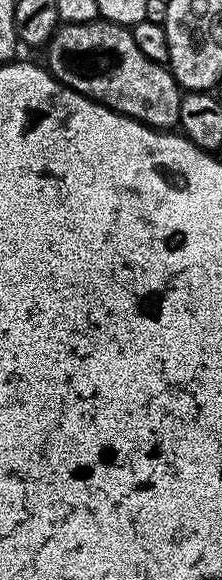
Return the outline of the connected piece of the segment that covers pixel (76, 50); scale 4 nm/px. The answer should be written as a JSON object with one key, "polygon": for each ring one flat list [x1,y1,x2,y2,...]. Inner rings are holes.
{"polygon":[[102,18,90,20,84,24,63,24,47,43,45,55,47,55,47,61,45,61,47,71,60,84,64,84,75,92,80,92,82,96,96,100,99,104,104,104,106,108,111,108,122,116,148,124,150,128,171,130,178,125,181,100,184,95,178,81,175,80,167,64,149,62,149,58,141,54,137,42,133,42,133,34,129,28]]}

